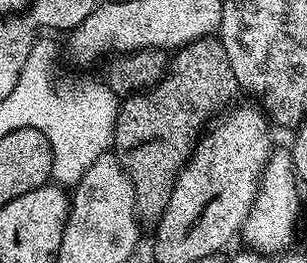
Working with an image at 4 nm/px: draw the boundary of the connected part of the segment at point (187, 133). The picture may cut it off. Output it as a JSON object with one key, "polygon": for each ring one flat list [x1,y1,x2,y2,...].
{"polygon":[[211,35,176,49,168,61,167,71,153,87,136,91,120,101,111,148,135,186,137,215,142,221,160,220,167,210,167,202,171,202,171,190,177,181,177,174,189,161,189,156,197,145,199,133,210,123,209,118,215,112,220,113,234,103,232,100,236,98,237,92,239,93,239,85,235,70,231,70,227,50,223,50,216,35]]}

